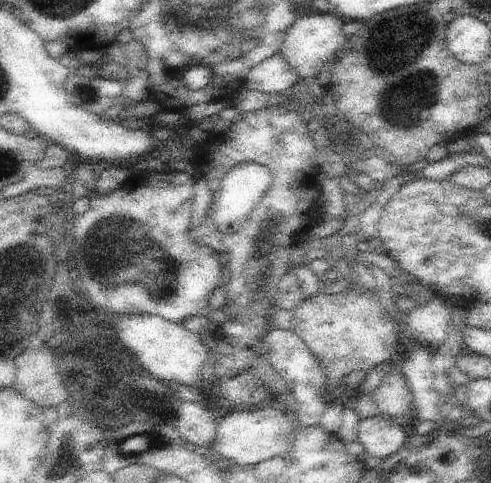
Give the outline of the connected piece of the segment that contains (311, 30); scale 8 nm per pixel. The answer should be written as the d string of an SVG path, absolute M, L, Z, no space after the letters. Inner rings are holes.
M303 12L287 32L280 52L294 66L300 80L306 82L308 91L320 103L326 94L326 90L324 90L324 85L320 86L318 83L318 72L323 71L328 64L333 65L336 52L347 45L348 37L344 32L344 21L342 19L338 16L331 16L329 13L316 14L316 12L312 12L312 14L308 14L308 12Z

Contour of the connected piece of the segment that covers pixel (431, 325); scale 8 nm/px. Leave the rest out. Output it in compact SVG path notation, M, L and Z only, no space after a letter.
M438 294L426 305L416 305L407 317L410 334L430 346L443 344L450 321L450 305Z

